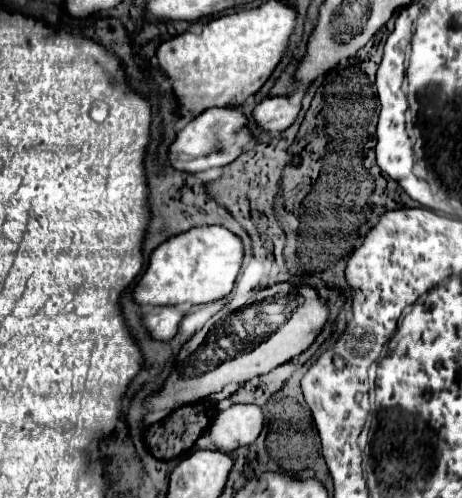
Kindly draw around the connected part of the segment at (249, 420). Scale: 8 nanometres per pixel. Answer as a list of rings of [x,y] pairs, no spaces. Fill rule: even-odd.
[[[232,405],[226,411],[220,411],[210,423],[210,431],[206,435],[212,437],[216,447],[224,451],[236,451],[242,445],[252,445],[262,427],[264,427],[264,413],[258,405]]]

